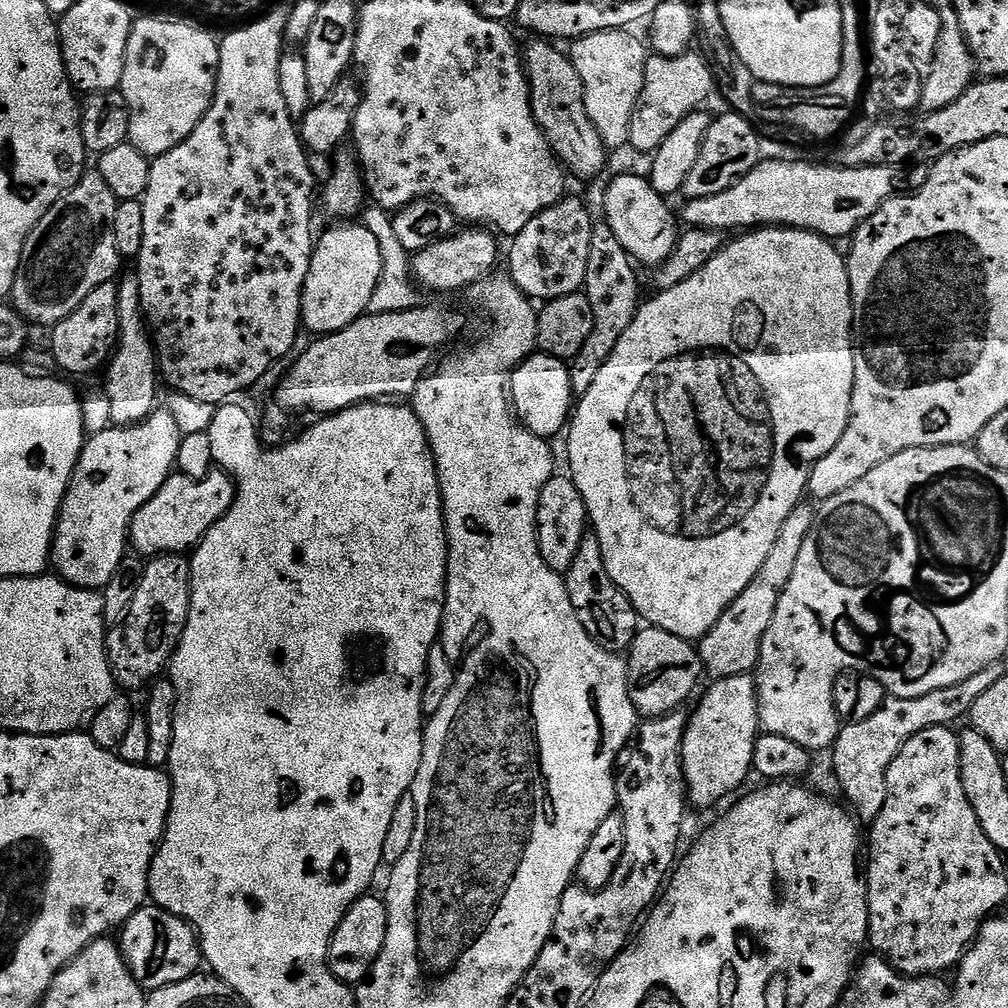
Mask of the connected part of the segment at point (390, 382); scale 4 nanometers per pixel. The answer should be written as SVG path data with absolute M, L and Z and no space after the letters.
M413 306L405 310L405 312L372 312L357 318L354 322L350 322L350 326L346 326L342 330L332 332L328 336L321 336L313 339L313 344L297 358L292 364L292 369L284 376L284 381L276 388L275 403L279 405L285 413L293 414L292 412L320 412L316 414L331 414L341 412L347 408L353 408L356 404L367 404L369 402L380 402L385 398L411 398L416 393L417 386L424 379L429 371L428 363L432 360L432 355L439 348L444 348L460 331L464 328L464 316L460 312L451 312L448 308L420 308L421 306Z

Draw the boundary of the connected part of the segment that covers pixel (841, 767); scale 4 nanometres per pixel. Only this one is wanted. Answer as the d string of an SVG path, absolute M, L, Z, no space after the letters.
M1003 663L991 664L986 666L986 670L978 670L974 678L966 678L966 682L958 682L942 690L930 690L930 694L922 694L922 698L898 698L893 695L885 699L884 705L874 710L870 718L862 718L862 722L841 727L836 735L836 743L830 749L832 768L844 791L843 799L850 805L855 819L861 825L871 825L878 814L882 814L882 806L886 806L886 774L890 770L890 762L898 758L898 750L902 750L907 740L914 738L914 734L923 728L943 728L955 725L955 720L963 716L965 719L979 696L985 690L990 690L998 678L1006 675L1004 667Z

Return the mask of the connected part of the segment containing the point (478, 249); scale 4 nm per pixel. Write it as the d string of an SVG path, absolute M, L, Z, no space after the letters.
M464 226L455 234L434 242L434 246L426 246L426 250L415 253L410 260L410 276L421 289L428 292L460 292L471 289L472 285L480 283L493 271L496 264L496 255L500 248L496 245L497 237L483 226Z

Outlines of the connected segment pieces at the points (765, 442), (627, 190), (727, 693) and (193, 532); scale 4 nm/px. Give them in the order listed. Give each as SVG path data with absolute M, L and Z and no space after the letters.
M765 226L745 231L737 236L740 236L737 240L732 240L729 244L727 241L721 247L719 254L710 258L710 262L706 262L706 266L702 266L702 270L698 270L698 274L686 278L670 290L656 292L653 300L645 299L641 303L634 322L630 322L630 330L626 330L626 334L622 334L622 338L618 338L618 346L614 346L614 354L610 354L610 358L606 358L606 366L602 366L602 370L598 370L598 375L594 377L594 383L590 386L590 390L586 390L586 394L575 401L574 411L566 429L569 468L567 471L582 494L584 505L588 511L591 531L598 538L598 542L602 542L602 558L606 562L606 570L610 574L610 578L614 578L616 585L626 594L626 598L634 606L636 615L645 625L661 628L670 634L678 634L678 638L693 642L699 642L710 631L714 622L718 622L718 618L722 618L722 614L730 606L730 602L734 602L734 598L738 598L738 594L742 594L742 590L746 590L746 586L750 586L754 574L758 574L758 570L762 570L762 562L766 562L766 558L770 555L770 549L778 539L778 530L782 530L782 522L786 522L786 518L790 518L790 510L794 510L805 499L810 470L826 454L830 454L830 450L834 450L834 446L838 446L848 425L852 409L852 391L854 390L852 291L850 290L848 265L842 252L832 245L835 243L829 237L820 236L817 232L805 232L802 228Z
M616 176L608 184L604 192L603 219L614 230L618 242L622 242L628 255L637 265L652 264L659 266L670 258L676 249L676 240L680 237L681 229L676 228L678 216L668 209L669 201L652 188L652 181L644 176Z
M751 675L735 676L712 680L704 697L696 709L691 709L688 725L684 731L684 745L680 751L680 761L684 767L684 783L688 789L688 800L700 808L712 808L719 800L724 800L732 791L743 789L744 779L753 769L752 755L756 739L761 735L760 715L756 682Z
M223 470L209 472L205 480L192 480L188 476L173 474L167 482L132 515L130 544L144 558L184 554L195 549L200 539L217 524L236 501L236 485Z

